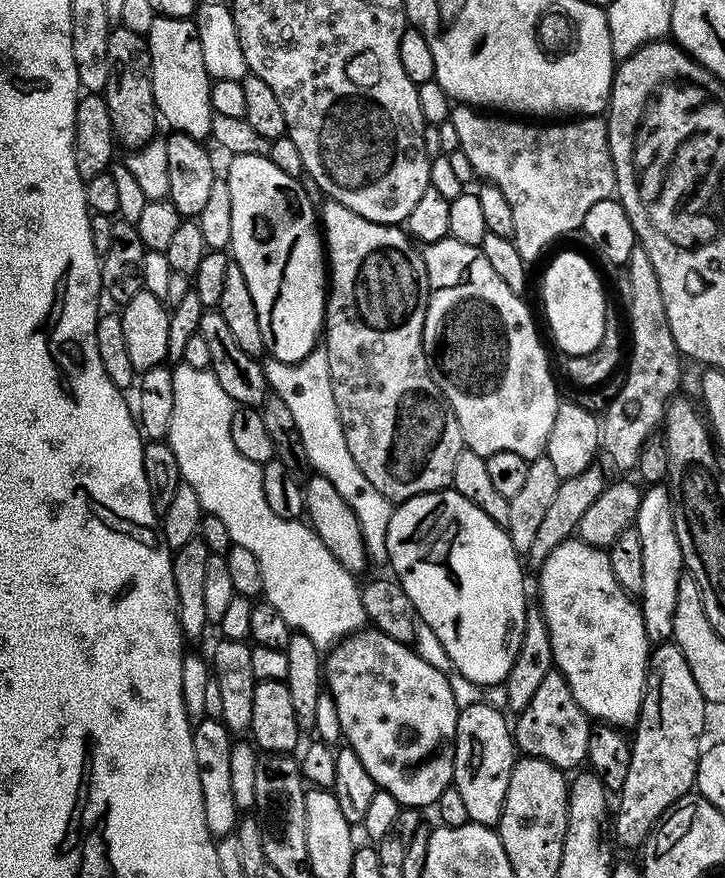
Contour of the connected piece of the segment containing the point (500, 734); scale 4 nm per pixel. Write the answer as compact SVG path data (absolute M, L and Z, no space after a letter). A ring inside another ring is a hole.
M471 704L465 708L459 709L460 717L456 723L456 753L452 759L452 779L454 786L458 790L458 794L462 794L464 805L466 806L466 814L468 815L469 821L474 824L481 824L487 828L496 828L502 818L502 806L506 802L506 786L510 786L510 774L512 768L515 766L518 759L518 749L516 741L512 739L512 729L510 727L510 720L507 715L501 709L490 706L489 704Z

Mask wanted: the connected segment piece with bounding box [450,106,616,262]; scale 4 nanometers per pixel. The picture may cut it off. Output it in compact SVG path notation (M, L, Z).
M456 106L452 109L450 119L454 122L454 127L458 133L460 151L466 154L466 158L470 158L470 166L476 171L477 177L481 181L498 186L498 190L502 190L502 195L506 197L506 202L510 202L510 210L514 210L514 234L511 239L518 246L518 254L522 254L525 262L533 262L532 260L538 259L540 251L547 244L554 243L559 236L564 236L567 232L574 231L575 228L577 231L583 225L586 210L590 210L590 206L594 206L594 202L609 199L616 191L616 171L614 170L614 162L610 158L608 122L603 115L568 118L563 122L529 122L524 118L509 118L504 114L489 114L487 111L477 110L472 106Z

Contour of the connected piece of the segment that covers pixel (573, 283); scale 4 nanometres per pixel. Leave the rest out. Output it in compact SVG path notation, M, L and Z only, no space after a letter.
M564 252L548 264L544 272L544 316L552 331L552 340L564 356L590 354L604 333L604 288L592 264L576 252Z

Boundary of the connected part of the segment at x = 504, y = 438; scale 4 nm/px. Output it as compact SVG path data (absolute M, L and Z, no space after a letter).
M449 238L423 245L422 251L428 275L428 305L426 306L426 322L422 330L424 353L430 370L430 378L434 378L438 390L444 395L448 405L458 418L464 446L474 450L474 454L483 457L498 454L502 450L510 450L513 454L522 454L522 458L526 458L528 461L545 455L544 447L550 438L550 430L554 426L554 414L558 414L558 406L562 400L561 397L556 397L556 384L552 381L551 370L548 369L548 356L544 353L544 344L540 341L539 334L536 333L536 324L532 321L527 306L523 304L525 301L516 296L514 290L510 290L510 286L506 286L506 282L502 282L502 278L498 278L498 274L490 267L490 261L486 259L486 254L482 254L482 250L477 245Z

